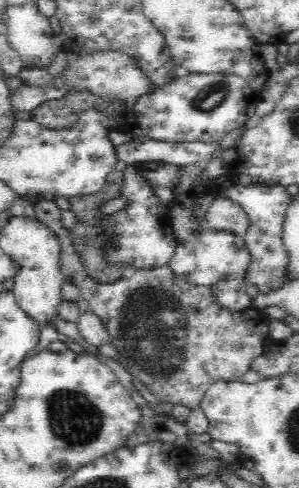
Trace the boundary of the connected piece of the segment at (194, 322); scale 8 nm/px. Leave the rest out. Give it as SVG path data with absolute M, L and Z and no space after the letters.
M39 202L34 205L36 219L45 223L61 243L61 274L71 279L79 288L80 296L89 303L89 311L103 322L109 336L109 344L117 351L117 362L129 376L139 380L149 392L171 406L185 406L194 409L200 406L201 399L209 386L217 382L240 381L249 371L249 364L262 355L264 346L270 341L271 319L265 309L256 307L245 310L230 310L218 302L215 287L194 285L177 276L171 267L161 266L153 270L135 270L128 272L117 282L105 285L97 284L85 271L79 260L72 240L64 236L61 225L61 208L53 202Z

